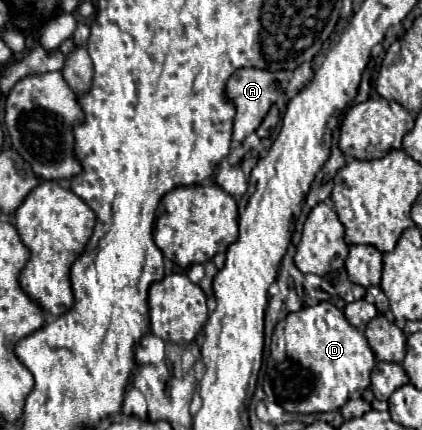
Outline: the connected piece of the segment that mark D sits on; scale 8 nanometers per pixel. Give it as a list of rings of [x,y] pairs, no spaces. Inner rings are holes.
[[[320,302],[316,306],[292,312],[282,322],[276,324],[274,336],[272,336],[270,360],[266,362],[264,392],[268,400],[274,400],[286,412],[302,412],[302,414],[332,412],[342,408],[348,400],[362,396],[362,392],[370,384],[370,372],[374,364],[376,364],[376,358],[366,336],[358,332],[352,324],[348,324],[342,310],[338,310],[330,302]]]

